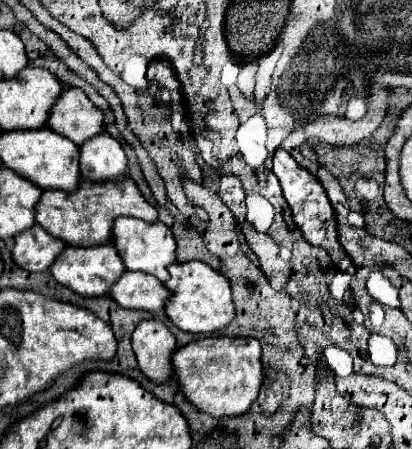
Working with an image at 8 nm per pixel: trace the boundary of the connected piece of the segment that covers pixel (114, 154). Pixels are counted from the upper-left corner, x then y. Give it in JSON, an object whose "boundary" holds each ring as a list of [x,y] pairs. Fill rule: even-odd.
{"boundary":[[[104,132],[80,146],[80,170],[82,178],[94,182],[116,180],[128,174],[128,158],[122,144]]]}

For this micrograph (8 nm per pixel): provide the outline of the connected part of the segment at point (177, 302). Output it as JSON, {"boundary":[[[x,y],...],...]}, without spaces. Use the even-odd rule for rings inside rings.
{"boundary":[[[174,262],[168,272],[170,278],[166,286],[174,292],[174,296],[164,312],[174,322],[174,326],[192,334],[210,334],[226,328],[234,320],[236,306],[232,300],[232,284],[224,274],[216,272],[204,262]]]}

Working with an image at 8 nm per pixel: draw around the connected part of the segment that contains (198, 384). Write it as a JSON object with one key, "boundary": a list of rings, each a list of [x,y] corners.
{"boundary":[[[198,338],[178,348],[174,352],[172,364],[184,396],[188,396],[198,410],[216,418],[246,414],[258,398],[260,386],[264,382],[262,350],[256,338]]]}

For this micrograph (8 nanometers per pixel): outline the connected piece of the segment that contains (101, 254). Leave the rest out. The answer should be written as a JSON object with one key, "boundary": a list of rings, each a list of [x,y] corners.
{"boundary":[[[112,244],[94,246],[94,248],[68,246],[68,250],[64,250],[64,258],[60,258],[60,262],[56,262],[56,266],[52,266],[52,270],[50,270],[50,274],[56,278],[56,282],[74,290],[80,296],[104,296],[104,294],[108,294],[110,288],[120,280],[120,276],[124,272],[126,272],[126,266]]]}

